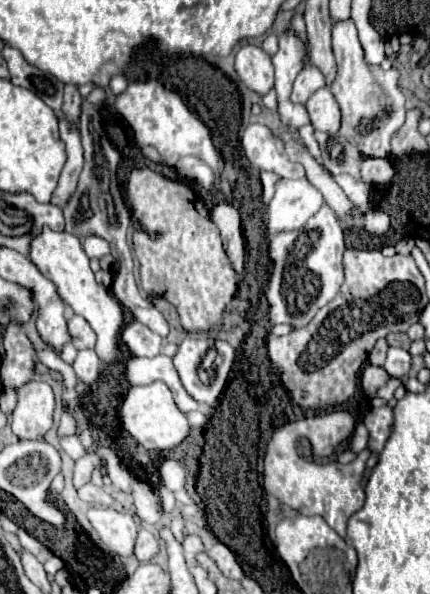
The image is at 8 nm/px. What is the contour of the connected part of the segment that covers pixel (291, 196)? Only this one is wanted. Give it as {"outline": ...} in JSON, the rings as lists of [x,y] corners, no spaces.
{"outline":[[[280,180],[276,186],[276,194],[268,206],[268,234],[292,232],[306,224],[310,216],[314,216],[322,208],[322,194],[302,180]]]}

